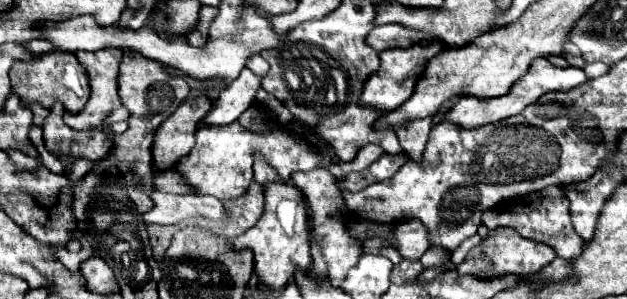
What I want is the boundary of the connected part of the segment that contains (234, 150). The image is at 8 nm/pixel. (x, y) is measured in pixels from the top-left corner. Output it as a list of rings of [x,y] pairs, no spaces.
[[[231,122],[225,126],[201,126],[195,134],[197,142],[177,164],[177,170],[187,178],[187,182],[195,188],[195,194],[209,194],[219,200],[235,200],[247,192],[253,180],[253,162],[259,154],[275,172],[279,172],[281,180],[289,180],[295,172],[307,172],[319,168],[319,158],[311,154],[307,142],[295,138],[291,132],[279,126],[271,126],[271,130],[263,130],[263,134],[255,134],[255,130],[247,130],[239,126],[239,122]]]

